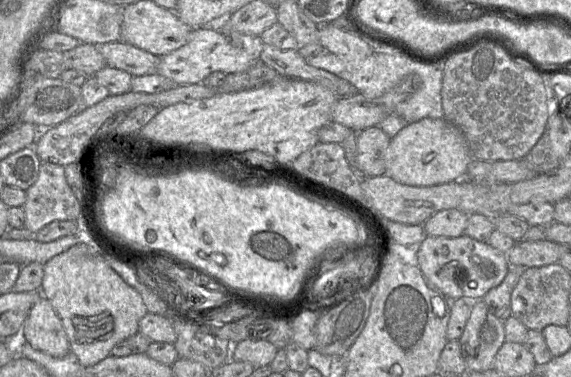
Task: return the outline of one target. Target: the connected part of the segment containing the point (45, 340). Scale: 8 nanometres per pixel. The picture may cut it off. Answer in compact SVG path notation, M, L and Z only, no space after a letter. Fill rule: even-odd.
M44 296L30 308L20 338L34 349L53 357L63 357L70 352L70 343L62 321Z

